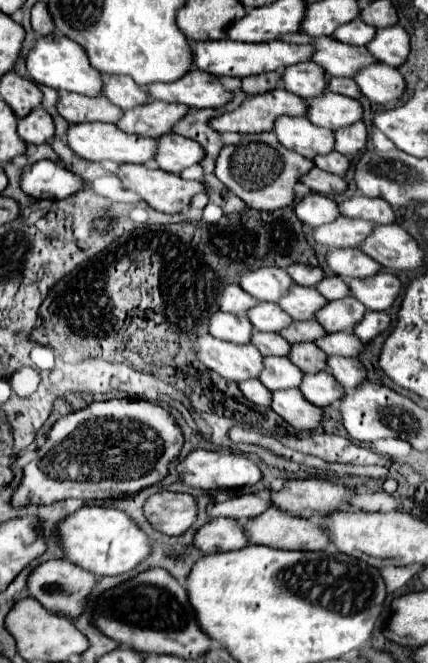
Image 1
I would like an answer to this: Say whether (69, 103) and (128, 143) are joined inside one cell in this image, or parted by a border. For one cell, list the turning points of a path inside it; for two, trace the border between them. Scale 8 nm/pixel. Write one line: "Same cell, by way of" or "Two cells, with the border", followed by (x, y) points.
Two cells, with the border (70, 125), (89, 122), (116, 124)

